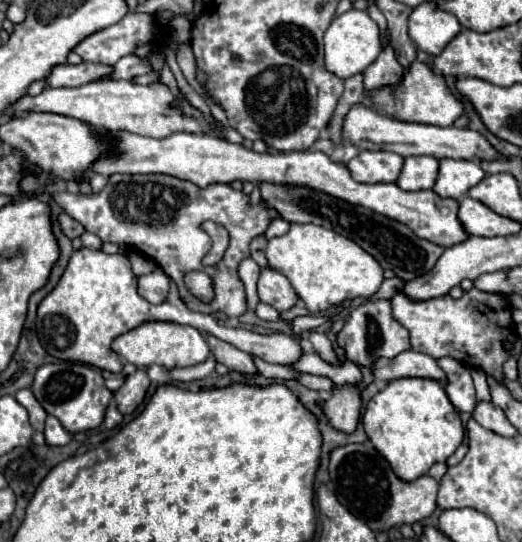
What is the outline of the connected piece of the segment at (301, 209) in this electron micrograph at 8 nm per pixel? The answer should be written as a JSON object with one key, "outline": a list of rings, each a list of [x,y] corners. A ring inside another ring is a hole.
{"outline":[[[261,182],[259,190],[261,190],[263,204],[267,208],[277,210],[279,218],[293,220],[293,210],[295,210],[299,224],[311,222],[311,224],[329,228],[329,230],[333,230],[333,232],[337,232],[341,236],[351,238],[363,250],[367,250],[385,270],[393,270],[405,282],[415,280],[417,276],[423,276],[425,272],[429,272],[435,266],[437,258],[443,254],[441,246],[415,236],[409,226],[405,226],[405,224],[401,224],[397,220],[391,220],[387,216],[381,216],[381,214],[377,214],[377,212],[373,212],[369,208],[361,210],[361,206],[353,206],[353,204],[349,204],[345,200],[339,200],[339,198],[333,198],[333,196],[329,196],[325,192],[305,188],[305,186],[269,184],[269,182]]]}

